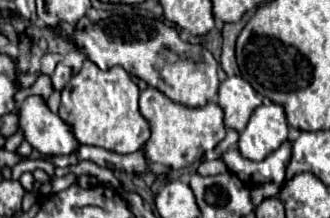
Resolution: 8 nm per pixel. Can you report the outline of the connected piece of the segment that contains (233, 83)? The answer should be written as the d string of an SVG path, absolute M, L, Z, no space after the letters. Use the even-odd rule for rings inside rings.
M228 77L220 83L218 105L224 111L226 127L242 133L252 111L262 105L262 95L256 93L252 85L242 77Z

